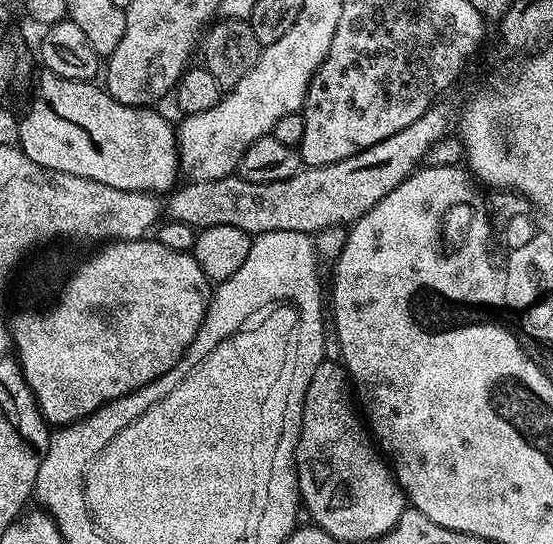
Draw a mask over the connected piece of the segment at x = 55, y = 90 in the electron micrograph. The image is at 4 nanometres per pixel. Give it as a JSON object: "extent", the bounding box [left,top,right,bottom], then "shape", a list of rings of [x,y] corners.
{"extent":[17,70,179,193],"shape":[[[43,70],[41,74],[38,84],[34,87],[34,96],[31,97],[26,112],[21,112],[18,120],[17,146],[22,148],[25,155],[32,157],[36,165],[100,181],[100,185],[112,185],[112,189],[125,191],[166,193],[179,182],[176,127],[173,122],[170,124],[158,109],[133,107],[116,101],[99,84],[97,87],[97,82],[94,81],[62,79],[47,70]]]}

